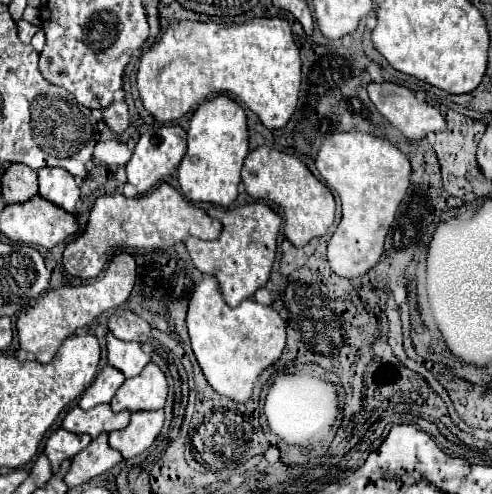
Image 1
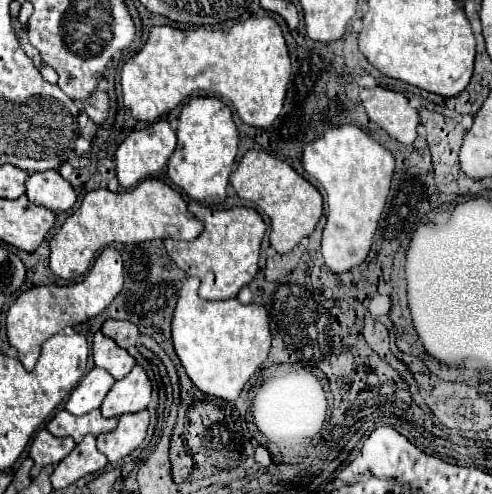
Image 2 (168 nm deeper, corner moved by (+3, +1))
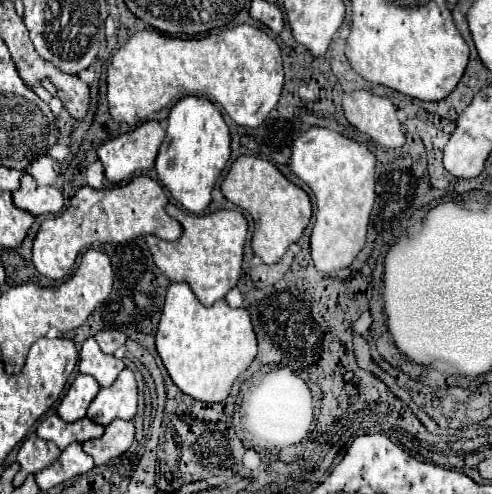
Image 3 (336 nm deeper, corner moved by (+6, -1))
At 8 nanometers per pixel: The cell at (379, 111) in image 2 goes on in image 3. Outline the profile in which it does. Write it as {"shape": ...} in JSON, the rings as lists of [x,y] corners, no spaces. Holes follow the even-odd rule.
{"shape":[[[354,90],[342,98],[344,114],[352,126],[368,134],[384,148],[400,148],[406,142],[402,124],[396,116],[396,106],[368,90]]]}

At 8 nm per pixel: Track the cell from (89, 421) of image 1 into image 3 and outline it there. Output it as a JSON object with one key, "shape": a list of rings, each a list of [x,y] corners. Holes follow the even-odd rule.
{"shape":[[[50,414],[40,422],[36,434],[44,440],[54,442],[60,450],[64,450],[72,442],[86,442],[92,438],[100,438],[100,434],[104,434],[104,426],[92,422],[90,418],[64,422],[58,414]]]}

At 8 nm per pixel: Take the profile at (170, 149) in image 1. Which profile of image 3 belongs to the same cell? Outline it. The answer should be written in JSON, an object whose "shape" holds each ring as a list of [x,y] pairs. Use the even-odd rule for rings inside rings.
{"shape":[[[148,120],[144,124],[140,124],[136,130],[120,134],[118,138],[108,140],[100,150],[98,150],[98,158],[104,164],[104,174],[112,184],[122,184],[128,182],[134,174],[144,172],[154,168],[154,160],[158,154],[160,144],[166,138],[166,130],[156,122],[156,120]]]}

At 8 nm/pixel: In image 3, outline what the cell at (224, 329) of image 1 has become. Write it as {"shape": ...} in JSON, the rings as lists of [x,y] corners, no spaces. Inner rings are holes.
{"shape":[[[172,282],[156,332],[156,350],[170,378],[184,394],[202,402],[224,402],[236,378],[256,358],[258,340],[244,308],[230,308],[226,300],[204,306],[192,294],[188,282]]]}

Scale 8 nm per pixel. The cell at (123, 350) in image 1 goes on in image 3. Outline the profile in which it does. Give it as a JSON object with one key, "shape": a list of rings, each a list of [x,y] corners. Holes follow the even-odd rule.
{"shape":[[[88,338],[80,350],[80,372],[94,376],[100,386],[110,386],[124,370],[124,362],[112,354],[104,354],[94,338]]]}

